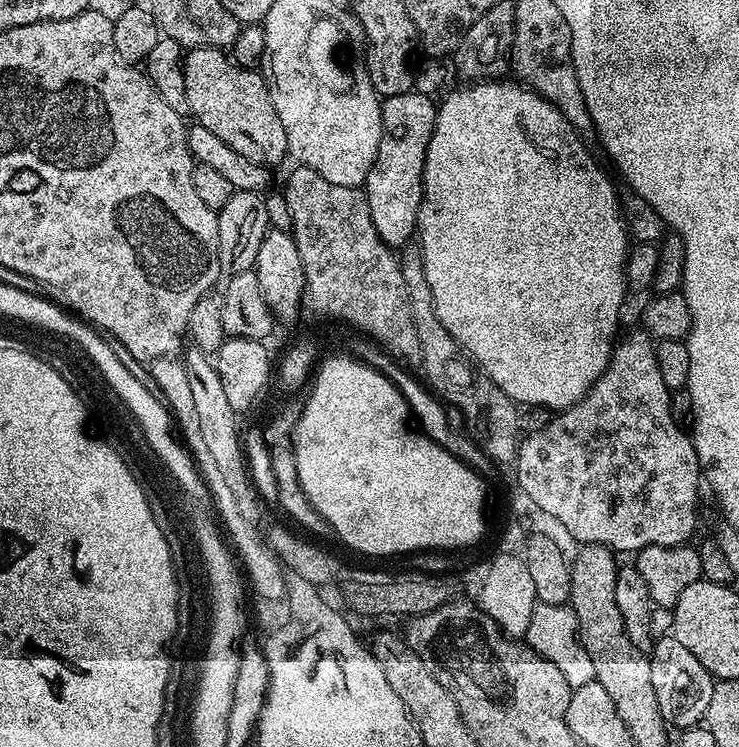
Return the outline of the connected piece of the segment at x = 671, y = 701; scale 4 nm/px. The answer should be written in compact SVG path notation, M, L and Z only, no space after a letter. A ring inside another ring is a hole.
M671 634L659 637L653 643L650 653L650 678L654 682L654 694L658 697L658 710L662 710L662 718L673 729L697 727L703 721L706 710L710 710L710 698L714 695L714 686L717 681L678 642Z

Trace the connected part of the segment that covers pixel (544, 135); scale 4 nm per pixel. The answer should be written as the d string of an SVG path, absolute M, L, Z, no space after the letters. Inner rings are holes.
M504 78L472 82L467 85L469 88L460 88L452 93L449 91L439 101L434 134L430 138L424 163L424 193L416 219L418 247L438 322L450 330L461 349L478 365L479 371L491 378L517 406L524 407L525 404L528 408L563 410L577 404L595 386L612 357L612 349L621 331L620 311L624 308L626 293L624 267L630 237L624 222L621 197L618 192L616 196L611 178L584 145L580 137L583 135L566 119L562 110L546 98L519 82L508 82Z

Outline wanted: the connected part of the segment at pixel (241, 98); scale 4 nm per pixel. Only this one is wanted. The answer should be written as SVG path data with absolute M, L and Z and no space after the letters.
M190 48L184 54L184 77L186 78L186 100L191 119L195 123L206 126L213 134L218 134L234 154L242 154L242 158L250 158L250 162L273 166L286 160L288 143L286 129L282 126L282 118L278 118L278 110L274 110L274 102L270 98L268 82L259 71L244 68L237 64L227 51L218 48Z

